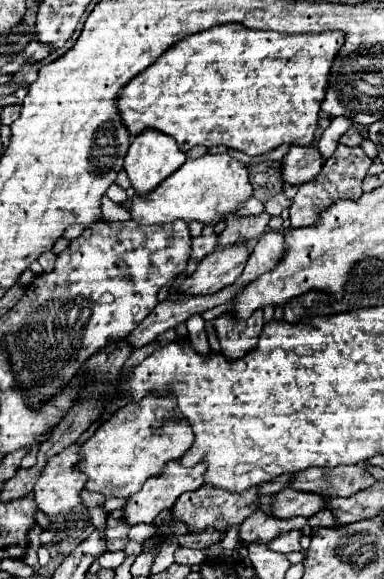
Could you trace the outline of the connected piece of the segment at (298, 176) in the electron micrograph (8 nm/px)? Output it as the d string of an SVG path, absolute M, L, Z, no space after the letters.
M289 146L283 158L283 180L289 184L303 184L313 180L323 168L323 156L315 146Z

